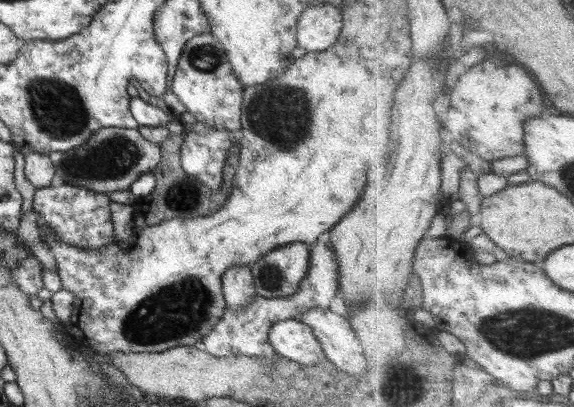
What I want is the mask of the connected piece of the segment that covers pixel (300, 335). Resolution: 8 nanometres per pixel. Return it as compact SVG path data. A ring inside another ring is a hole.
M297 319L273 324L268 331L268 341L280 357L300 365L313 366L326 359L309 325Z

